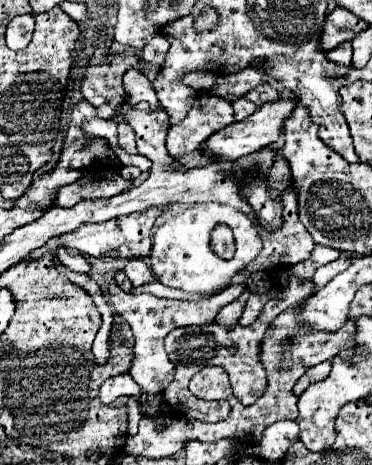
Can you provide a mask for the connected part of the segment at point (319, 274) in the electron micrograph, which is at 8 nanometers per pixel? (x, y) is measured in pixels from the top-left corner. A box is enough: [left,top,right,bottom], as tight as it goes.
[313,253,351,291]

